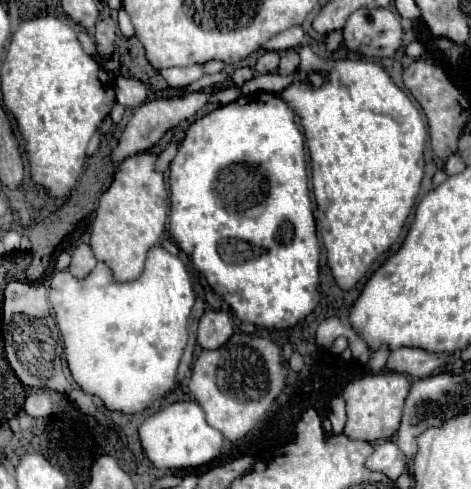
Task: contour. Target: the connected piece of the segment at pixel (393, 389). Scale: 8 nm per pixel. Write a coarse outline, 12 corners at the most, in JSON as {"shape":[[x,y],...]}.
{"shape":[[379,372],[347,384],[345,436],[389,440],[411,380]]}

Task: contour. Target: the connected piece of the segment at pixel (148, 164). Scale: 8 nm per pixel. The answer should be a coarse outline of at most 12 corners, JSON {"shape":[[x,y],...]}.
{"shape":[[145,150],[117,164],[91,230],[97,260],[135,280],[167,220]]}

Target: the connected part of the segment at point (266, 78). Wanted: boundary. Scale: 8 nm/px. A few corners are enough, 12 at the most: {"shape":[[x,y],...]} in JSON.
{"shape":[[263,74],[247,82],[241,90],[279,94],[291,84],[293,74]]}

